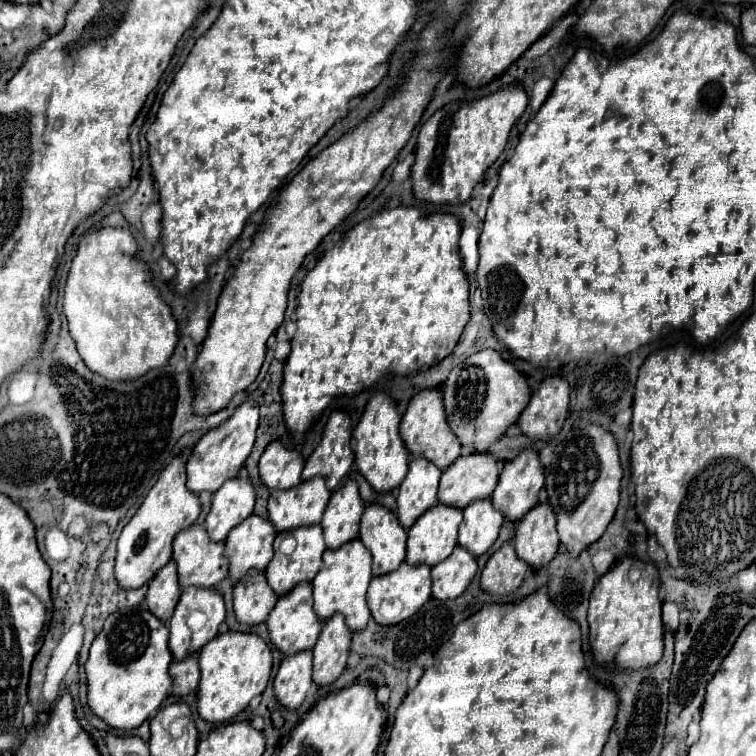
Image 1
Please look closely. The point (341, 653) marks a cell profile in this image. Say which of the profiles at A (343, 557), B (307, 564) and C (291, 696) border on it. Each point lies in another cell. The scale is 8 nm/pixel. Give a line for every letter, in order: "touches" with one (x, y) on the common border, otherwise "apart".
A: touches (344, 619)
B: apart
C: touches (312, 668)

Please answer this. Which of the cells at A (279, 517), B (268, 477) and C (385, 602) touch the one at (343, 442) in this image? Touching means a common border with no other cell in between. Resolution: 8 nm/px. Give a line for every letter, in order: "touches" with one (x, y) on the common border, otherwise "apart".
A: touches (323, 478)
B: touches (302, 470)
C: apart

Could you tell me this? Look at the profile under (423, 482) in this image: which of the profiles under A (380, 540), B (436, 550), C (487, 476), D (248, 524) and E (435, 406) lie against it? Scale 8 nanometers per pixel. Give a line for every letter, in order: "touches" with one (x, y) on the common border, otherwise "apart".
A: touches (400, 522)
B: touches (421, 514)
C: touches (438, 485)
D: apart
E: touches (429, 460)

